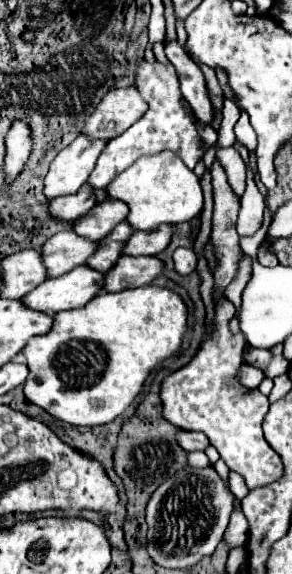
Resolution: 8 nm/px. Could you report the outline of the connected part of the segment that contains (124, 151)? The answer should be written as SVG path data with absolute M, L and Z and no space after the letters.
M142 61L138 65L136 77L134 77L134 87L140 91L144 101L148 103L148 111L120 137L112 139L100 153L96 167L92 175L88 177L88 185L96 191L96 195L102 195L102 187L106 187L120 171L128 169L140 155L154 155L158 151L170 149L180 155L184 165L188 169L194 169L196 163L204 157L206 153L206 143L200 137L194 117L186 111L182 91L178 85L178 73L172 65L162 65L162 63L148 63Z

